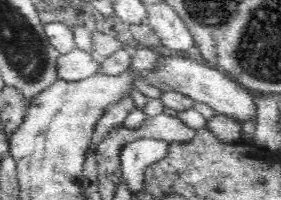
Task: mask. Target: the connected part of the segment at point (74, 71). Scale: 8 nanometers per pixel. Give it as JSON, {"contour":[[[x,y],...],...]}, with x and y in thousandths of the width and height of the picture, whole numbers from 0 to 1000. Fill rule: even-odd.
{"contour":[[[263,235],[235,270],[203,290],[203,350],[210,390],[221,400],[285,400],[313,390],[317,375],[356,355],[359,325],[327,285],[335,265],[299,260],[285,240]]]}

